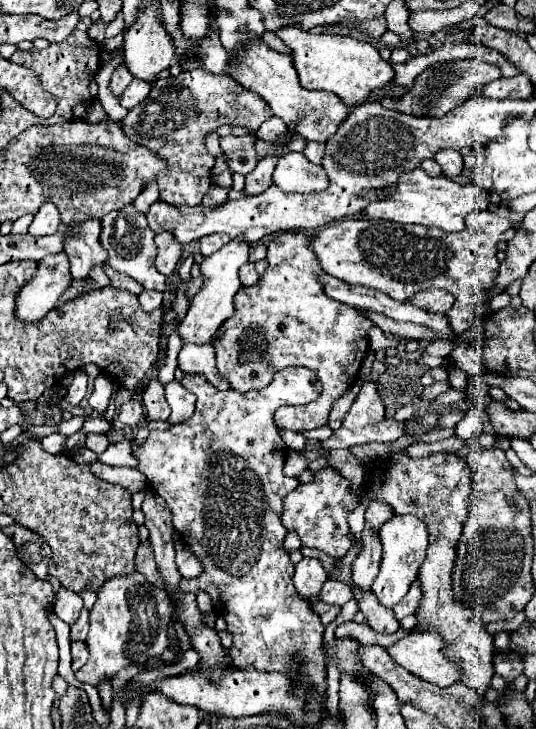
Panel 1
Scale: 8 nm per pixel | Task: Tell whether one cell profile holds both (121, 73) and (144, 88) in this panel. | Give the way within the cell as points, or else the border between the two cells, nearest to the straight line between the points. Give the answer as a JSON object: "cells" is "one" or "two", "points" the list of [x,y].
{"cells":"two","points":[[119,98],[119,96],[124,92],[124,89],[126,89],[126,87],[130,85],[130,83],[135,78]]}

